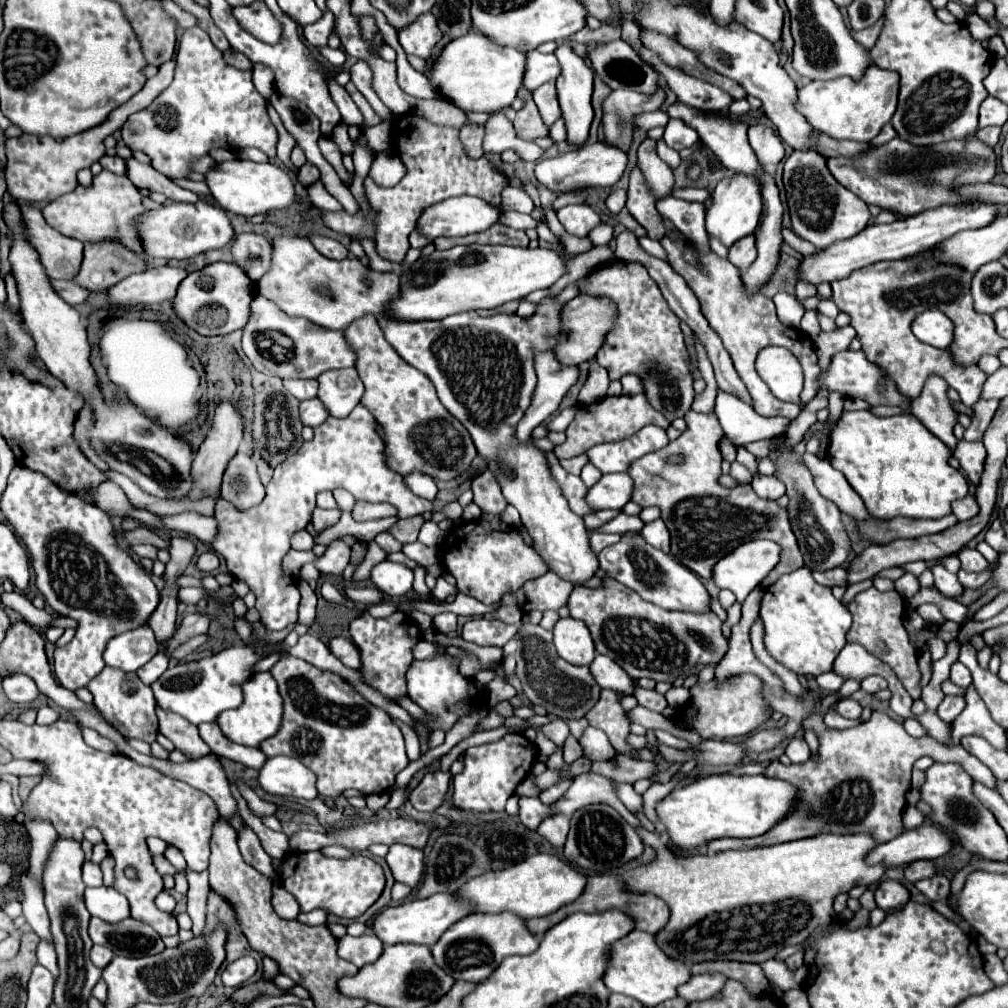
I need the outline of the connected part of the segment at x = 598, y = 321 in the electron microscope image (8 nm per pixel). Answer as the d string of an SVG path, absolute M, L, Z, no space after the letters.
M587 294L575 296L571 302L563 306L561 326L563 330L567 330L567 336L561 334L561 340L553 348L553 354L559 358L559 362L571 364L571 366L591 360L601 348L605 334L611 330L611 318L615 318L615 306L607 298L593 298Z

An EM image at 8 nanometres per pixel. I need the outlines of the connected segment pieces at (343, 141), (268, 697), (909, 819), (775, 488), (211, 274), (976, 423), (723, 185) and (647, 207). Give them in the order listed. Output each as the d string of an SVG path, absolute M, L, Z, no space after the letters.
M344 123L337 125L333 130L331 138L337 144L337 146L339 146L339 149L343 155L352 155L354 147L348 134L347 125Z
M259 672L247 678L247 682L243 682L243 704L235 710L225 710L223 714L219 714L217 724L229 740L243 746L259 746L261 740L269 738L279 730L281 714L283 714L283 700L277 692L275 678L269 672Z
M907 806L905 814L903 814L903 826L905 826L905 830L913 830L915 826L921 826L923 820L925 820L925 816L915 806Z
M759 476L759 478L753 478L751 482L755 494L759 498L769 498L769 500L777 500L779 496L785 494L785 486L773 478L773 476Z
M215 262L191 272L173 298L175 314L201 336L221 336L243 328L249 320L249 302L253 300L253 282L231 262Z
M983 398L973 404L973 418L971 418L971 426L965 430L965 440L983 438L983 432L987 430L997 406L999 406L999 400L983 400Z
M743 174L723 178L713 192L711 206L707 208L707 234L717 238L723 246L729 248L739 238L753 234L759 216L761 216L761 196L757 180Z
M633 168L631 176L629 176L627 210L647 230L647 236L651 240L657 240L657 242L663 240L665 230L663 230L663 224L661 224L661 216L655 210L655 198L647 190L643 176L637 168Z

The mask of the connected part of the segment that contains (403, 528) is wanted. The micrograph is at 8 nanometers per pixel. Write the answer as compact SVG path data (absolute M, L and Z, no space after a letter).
M413 516L413 518L407 518L407 520L399 520L387 532L395 540L399 540L401 544L407 544L407 542L415 542L417 540L417 534L419 534L421 524L423 524L423 518L421 516Z

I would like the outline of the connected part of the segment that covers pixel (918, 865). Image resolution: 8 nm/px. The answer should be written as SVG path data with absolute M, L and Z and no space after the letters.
M917 860L917 862L911 862L909 866L905 866L905 878L913 884L923 878L931 878L933 874L935 874L935 866L929 860Z

